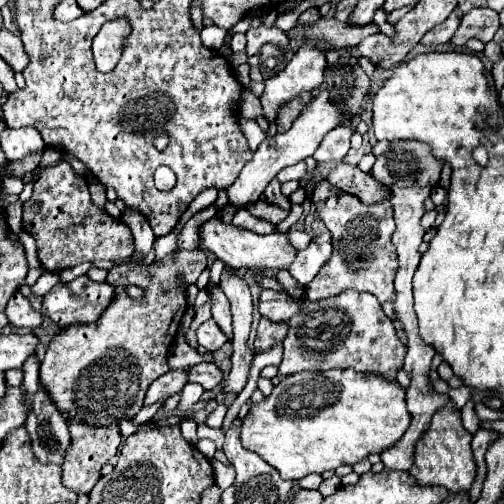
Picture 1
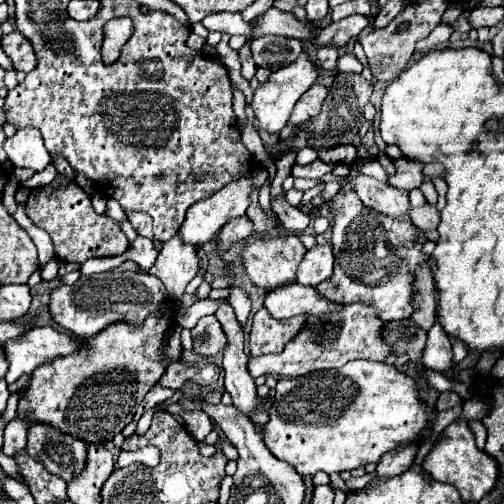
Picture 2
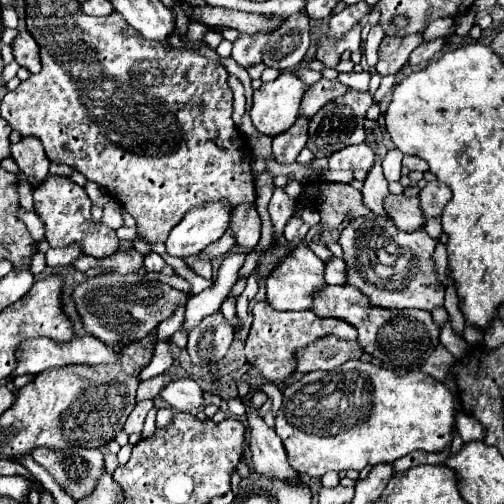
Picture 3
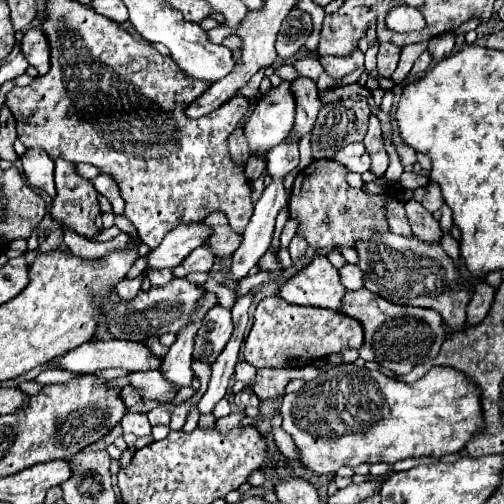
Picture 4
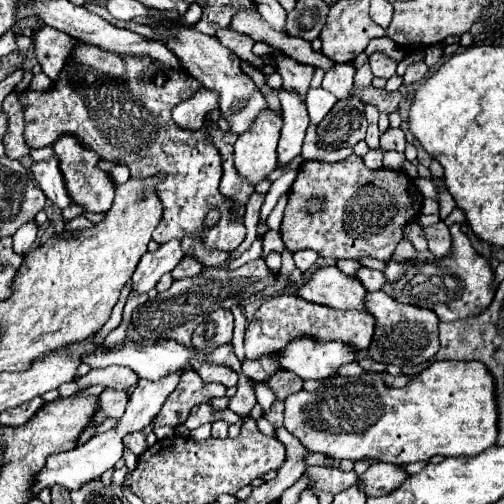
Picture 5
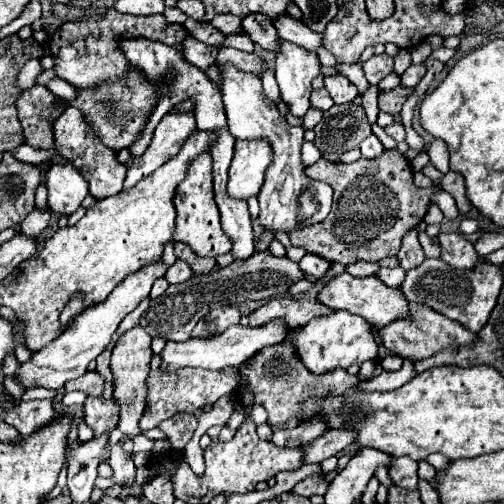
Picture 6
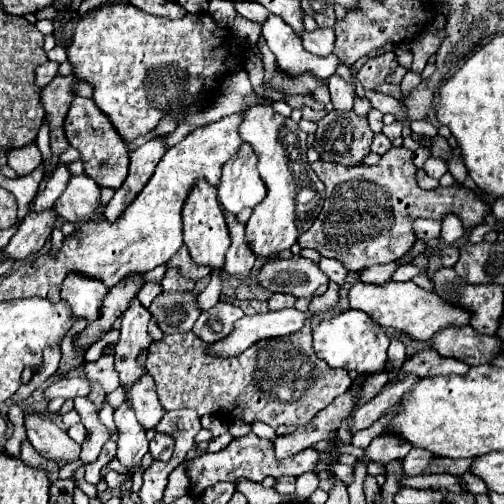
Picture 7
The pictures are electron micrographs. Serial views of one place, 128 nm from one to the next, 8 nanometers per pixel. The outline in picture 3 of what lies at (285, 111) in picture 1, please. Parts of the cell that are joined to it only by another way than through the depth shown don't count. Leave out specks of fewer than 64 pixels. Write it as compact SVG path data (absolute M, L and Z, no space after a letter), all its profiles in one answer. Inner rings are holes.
M320 78L314 86L310 86L302 98L300 104L300 114L306 118L312 118L322 106L326 106L328 102L344 96L348 92L348 86L344 86L338 80L326 80Z

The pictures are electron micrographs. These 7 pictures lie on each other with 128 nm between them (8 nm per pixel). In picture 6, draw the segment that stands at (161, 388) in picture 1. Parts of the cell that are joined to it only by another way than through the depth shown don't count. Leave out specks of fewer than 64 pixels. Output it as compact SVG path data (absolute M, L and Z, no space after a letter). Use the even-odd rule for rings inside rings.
M120 444L112 448L110 460L108 460L110 468L112 468L112 478L116 480L118 486L122 488L130 488L134 484L136 478L136 466L132 462L132 454L126 454Z

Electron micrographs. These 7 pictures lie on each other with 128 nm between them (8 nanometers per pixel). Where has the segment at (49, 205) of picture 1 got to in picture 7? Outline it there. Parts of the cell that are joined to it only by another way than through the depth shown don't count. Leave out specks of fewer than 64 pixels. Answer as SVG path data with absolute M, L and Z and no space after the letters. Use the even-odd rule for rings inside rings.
M84 96L74 98L70 112L66 116L66 122L64 122L64 130L66 130L68 142L74 148L78 148L82 154L86 174L92 180L96 180L102 188L104 186L120 188L120 184L128 176L128 162L130 162L126 142L118 136L116 126L108 120L108 116L104 116L104 112L100 112L100 108L96 108L96 102L92 98L84 98Z

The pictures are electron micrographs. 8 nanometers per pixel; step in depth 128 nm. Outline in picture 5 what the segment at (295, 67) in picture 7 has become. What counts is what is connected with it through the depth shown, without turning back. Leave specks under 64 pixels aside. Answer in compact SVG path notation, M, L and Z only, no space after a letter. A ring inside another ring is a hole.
M286 88L278 90L278 98L282 104L282 116L284 126L278 142L278 162L288 164L294 156L302 150L302 140L308 128L308 110L302 96L296 96L296 92L288 92Z

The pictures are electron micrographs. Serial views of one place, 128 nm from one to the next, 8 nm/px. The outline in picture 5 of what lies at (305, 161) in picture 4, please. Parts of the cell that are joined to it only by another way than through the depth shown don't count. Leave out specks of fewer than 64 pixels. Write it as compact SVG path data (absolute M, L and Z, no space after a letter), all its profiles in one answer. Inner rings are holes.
M310 88L308 96L306 96L306 106L308 106L308 114L312 122L320 122L336 104L336 98L332 94L328 94L324 88ZM292 170L272 182L272 185L265 195L265 200L260 209L261 222L265 222L267 220L269 214L276 206L279 198L283 194L289 192L294 180L296 179L297 172L297 170Z

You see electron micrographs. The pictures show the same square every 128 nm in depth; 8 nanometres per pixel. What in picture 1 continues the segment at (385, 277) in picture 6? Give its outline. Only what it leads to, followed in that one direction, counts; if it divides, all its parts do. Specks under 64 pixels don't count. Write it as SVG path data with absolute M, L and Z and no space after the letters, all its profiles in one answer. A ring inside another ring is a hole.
M326 232L316 236L306 250L300 250L288 270L302 286L306 286L328 262L330 254L332 254L332 238L330 238L330 232Z

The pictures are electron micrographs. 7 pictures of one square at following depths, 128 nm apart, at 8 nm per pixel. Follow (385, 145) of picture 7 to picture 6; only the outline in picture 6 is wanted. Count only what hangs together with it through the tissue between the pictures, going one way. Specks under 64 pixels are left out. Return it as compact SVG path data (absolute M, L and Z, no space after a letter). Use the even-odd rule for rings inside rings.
M370 134L362 144L360 144L360 150L362 150L362 156L364 158L376 158L384 152L384 146L380 142L380 138L376 134Z

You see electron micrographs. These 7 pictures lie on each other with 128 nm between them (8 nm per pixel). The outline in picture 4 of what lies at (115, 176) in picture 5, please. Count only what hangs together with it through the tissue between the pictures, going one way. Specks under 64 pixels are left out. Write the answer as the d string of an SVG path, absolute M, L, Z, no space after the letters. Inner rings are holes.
M100 174L98 178L92 180L92 184L96 186L96 190L98 190L102 196L106 196L106 198L112 202L112 208L114 208L116 214L122 214L122 212L124 212L124 200L122 200L122 196L120 196L120 190L116 188L116 180L112 180L110 176Z

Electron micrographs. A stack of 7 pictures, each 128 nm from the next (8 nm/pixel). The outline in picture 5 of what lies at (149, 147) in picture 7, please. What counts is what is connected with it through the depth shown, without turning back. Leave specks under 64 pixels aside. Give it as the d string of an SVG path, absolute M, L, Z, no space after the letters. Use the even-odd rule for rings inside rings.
M202 88L200 92L196 92L196 96L192 96L192 100L180 102L172 110L172 118L178 124L178 128L196 130L196 128L204 126L206 114L214 108L218 108L218 94Z

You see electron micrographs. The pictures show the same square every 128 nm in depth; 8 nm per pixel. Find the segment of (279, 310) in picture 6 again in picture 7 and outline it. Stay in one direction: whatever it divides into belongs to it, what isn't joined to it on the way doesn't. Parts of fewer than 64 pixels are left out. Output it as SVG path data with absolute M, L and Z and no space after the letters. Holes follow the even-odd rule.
M274 294L270 300L268 300L268 306L270 310L284 310L284 308L290 308L296 304L296 296L288 296L288 294Z

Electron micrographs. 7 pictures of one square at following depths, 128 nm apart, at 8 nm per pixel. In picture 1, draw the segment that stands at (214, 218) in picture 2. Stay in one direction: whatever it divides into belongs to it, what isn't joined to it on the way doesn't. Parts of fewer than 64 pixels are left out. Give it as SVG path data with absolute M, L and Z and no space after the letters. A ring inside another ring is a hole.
M318 90L312 104L308 104L308 108L304 108L304 112L298 116L298 120L292 124L292 128L284 134L276 134L274 138L266 138L258 150L254 152L254 158L242 168L240 176L236 178L236 182L232 186L228 186L228 204L236 206L236 208L246 208L250 204L254 204L260 194L264 192L264 188L268 186L268 182L286 166L292 166L308 156L312 156L316 152L316 148L320 146L322 138L326 136L326 132L330 132L332 128L336 128L346 116L342 114L340 108L336 108L334 104L330 104L328 100L328 90Z

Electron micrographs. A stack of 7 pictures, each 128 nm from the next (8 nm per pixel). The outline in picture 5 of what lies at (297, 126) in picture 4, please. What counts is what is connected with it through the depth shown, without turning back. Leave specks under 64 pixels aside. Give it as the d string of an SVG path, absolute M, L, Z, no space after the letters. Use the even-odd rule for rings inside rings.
M274 52L272 54L274 62L276 62L276 70L284 80L284 88L288 90L296 90L302 96L306 96L308 88L310 88L310 80L312 74L316 72L316 68L311 65L300 64L288 56L284 56L282 52Z

